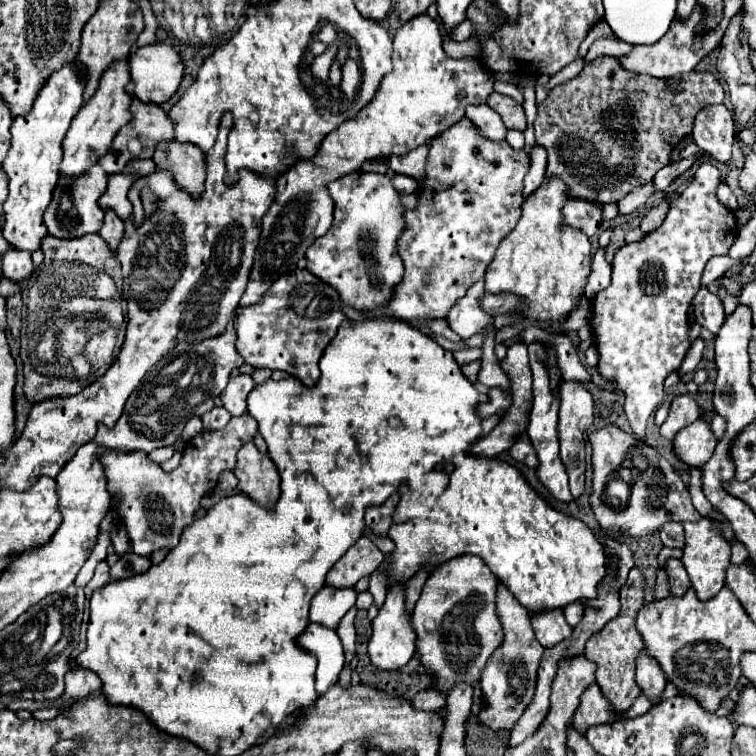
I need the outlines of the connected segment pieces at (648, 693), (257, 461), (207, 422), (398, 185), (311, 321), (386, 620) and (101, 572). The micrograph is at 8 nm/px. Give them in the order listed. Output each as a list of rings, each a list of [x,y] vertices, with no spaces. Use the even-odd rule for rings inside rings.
[[[644,650],[640,652],[640,658],[638,658],[636,682],[642,690],[642,694],[652,702],[652,706],[662,702],[662,692],[666,688],[666,678],[662,676],[662,668],[658,666],[658,662],[654,662],[654,658],[646,656]]]
[[[246,442],[246,446],[238,452],[234,474],[238,478],[238,490],[246,492],[254,502],[274,506],[280,498],[278,470],[266,454],[256,450],[254,442]]]
[[[214,406],[210,412],[202,414],[202,424],[204,428],[208,430],[214,430],[214,428],[224,428],[228,422],[230,422],[230,412],[224,408],[224,406]]]
[[[394,176],[392,178],[392,184],[394,188],[400,192],[400,194],[412,194],[416,190],[416,182],[410,178],[410,176]]]
[[[308,270],[284,274],[270,286],[258,304],[238,310],[236,348],[244,362],[252,368],[284,370],[310,388],[320,376],[318,360],[324,348],[336,336],[340,322],[346,320],[348,318],[342,310],[342,300],[332,286],[326,286],[326,282]]]
[[[394,586],[388,594],[386,594],[386,602],[384,608],[378,612],[372,628],[372,638],[368,642],[368,656],[372,666],[376,666],[378,670],[400,670],[402,666],[406,666],[410,662],[410,658],[414,656],[414,630],[410,624],[410,616],[406,614],[406,606],[404,606],[404,588],[402,586]]]
[[[102,560],[100,564],[98,564],[98,568],[96,568],[96,572],[94,572],[94,578],[86,584],[86,598],[90,598],[92,596],[92,592],[94,590],[100,590],[104,584],[106,584],[106,580],[108,580],[108,562],[106,560]]]

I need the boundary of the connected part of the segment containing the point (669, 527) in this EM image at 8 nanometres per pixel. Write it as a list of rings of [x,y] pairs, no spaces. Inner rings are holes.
[[[666,522],[666,526],[662,526],[662,530],[658,530],[660,542],[668,548],[682,548],[684,546],[684,530],[682,524],[678,522]]]

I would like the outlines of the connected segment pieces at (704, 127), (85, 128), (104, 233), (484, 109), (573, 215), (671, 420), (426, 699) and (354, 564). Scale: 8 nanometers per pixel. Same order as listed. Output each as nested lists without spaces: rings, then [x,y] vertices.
[[[724,104],[702,108],[694,120],[692,130],[694,142],[710,152],[718,162],[728,164],[734,142],[734,120],[732,112]]]
[[[118,60],[106,70],[106,74],[100,80],[96,94],[88,100],[86,106],[80,108],[80,112],[72,120],[72,126],[66,134],[66,138],[62,140],[62,150],[64,150],[64,158],[60,164],[62,176],[80,178],[82,174],[88,174],[90,166],[98,164],[98,158],[102,154],[106,154],[106,150],[110,150],[116,132],[122,126],[126,126],[126,122],[130,122],[132,96],[124,90],[128,80],[130,80],[130,74],[128,74],[128,62],[126,60]]]
[[[106,210],[104,226],[100,228],[98,234],[104,238],[104,242],[108,244],[108,248],[110,248],[112,252],[116,252],[118,242],[122,240],[122,230],[124,230],[124,222],[122,222],[112,210]]]
[[[486,104],[482,106],[468,106],[466,108],[466,118],[474,124],[474,128],[486,136],[490,142],[502,142],[506,138],[506,126],[502,124],[502,118],[490,110]]]
[[[570,200],[562,208],[564,222],[582,230],[586,236],[594,236],[602,228],[602,208],[584,200]]]
[[[690,394],[676,396],[676,398],[672,400],[670,414],[668,414],[666,422],[660,426],[660,434],[662,434],[666,440],[672,440],[678,430],[682,430],[684,426],[688,426],[688,424],[692,424],[694,420],[698,420],[698,416],[700,416],[698,404],[694,402],[694,398],[692,398]]]
[[[422,690],[410,700],[410,704],[416,710],[442,710],[446,706],[446,698],[436,690]]]
[[[362,536],[328,572],[326,584],[332,588],[352,588],[360,578],[370,576],[384,560],[378,546]]]

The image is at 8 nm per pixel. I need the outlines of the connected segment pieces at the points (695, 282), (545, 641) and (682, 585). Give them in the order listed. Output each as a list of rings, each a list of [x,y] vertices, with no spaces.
[[[702,162],[694,174],[692,184],[682,192],[680,198],[672,202],[670,212],[666,214],[662,226],[646,234],[640,242],[626,244],[616,252],[612,262],[610,286],[594,296],[594,312],[592,312],[590,326],[594,330],[598,352],[600,352],[598,370],[606,380],[616,382],[624,390],[626,394],[624,412],[640,444],[644,442],[646,436],[646,420],[658,410],[658,406],[664,400],[662,388],[666,376],[680,368],[690,348],[688,308],[694,294],[700,288],[704,266],[712,256],[728,254],[738,234],[734,212],[728,210],[716,196],[718,184],[720,184],[720,170],[710,162]]]
[[[548,610],[542,614],[532,614],[532,626],[536,632],[536,640],[544,648],[552,648],[570,638],[572,628],[564,620],[562,610]]]
[[[670,558],[664,566],[664,570],[668,572],[668,580],[670,580],[670,592],[674,596],[682,596],[688,588],[690,588],[690,580],[688,574],[682,566],[682,562],[678,558]]]

